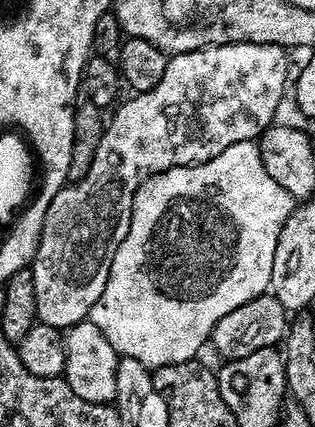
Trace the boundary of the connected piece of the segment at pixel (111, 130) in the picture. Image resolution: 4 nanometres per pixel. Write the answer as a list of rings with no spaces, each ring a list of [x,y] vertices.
[[[219,44],[213,48],[199,48],[193,52],[177,52],[169,59],[166,74],[162,74],[162,82],[158,82],[158,86],[154,86],[148,92],[135,93],[131,97],[133,100],[126,101],[127,99],[125,99],[115,109],[115,112],[117,111],[116,117],[113,120],[111,117],[107,121],[102,134],[102,142],[98,142],[98,150],[94,154],[94,162],[90,162],[90,170],[80,180],[65,183],[60,192],[54,194],[54,202],[50,202],[50,206],[46,210],[46,218],[40,235],[40,245],[30,265],[34,274],[36,319],[39,323],[48,324],[51,328],[57,330],[67,330],[75,324],[81,324],[84,320],[89,319],[92,308],[98,302],[98,298],[108,281],[110,266],[114,262],[114,254],[118,250],[118,246],[124,242],[128,233],[134,194],[147,180],[152,176],[157,176],[159,172],[165,172],[171,168],[185,168],[188,164],[204,164],[210,158],[222,154],[222,150],[226,150],[226,146],[234,146],[234,142],[256,140],[267,128],[272,127],[277,119],[276,111],[280,108],[280,99],[284,96],[284,87],[287,84],[289,87],[290,84],[290,76],[288,80],[288,56],[289,53],[278,44]]]

